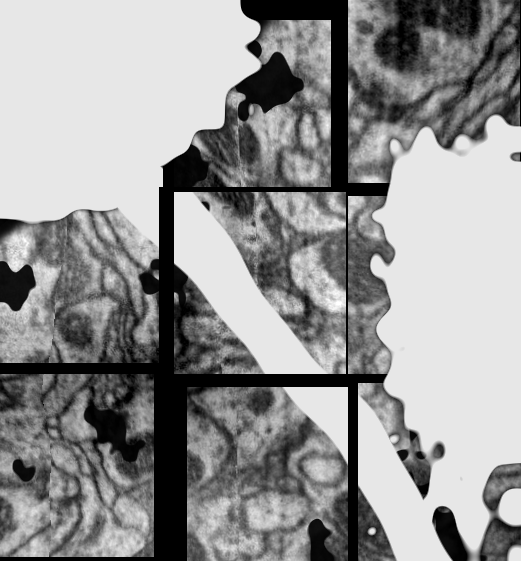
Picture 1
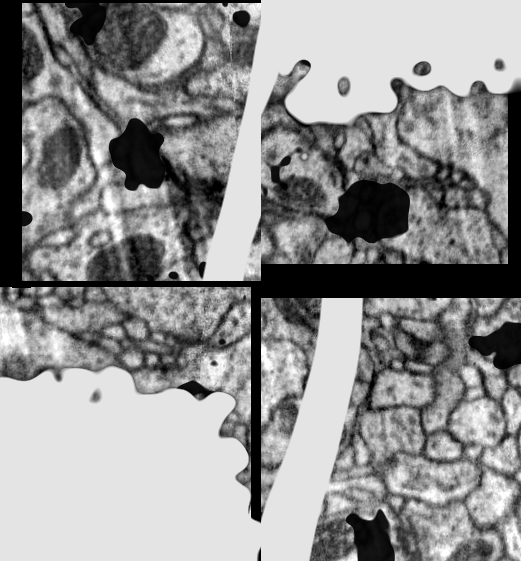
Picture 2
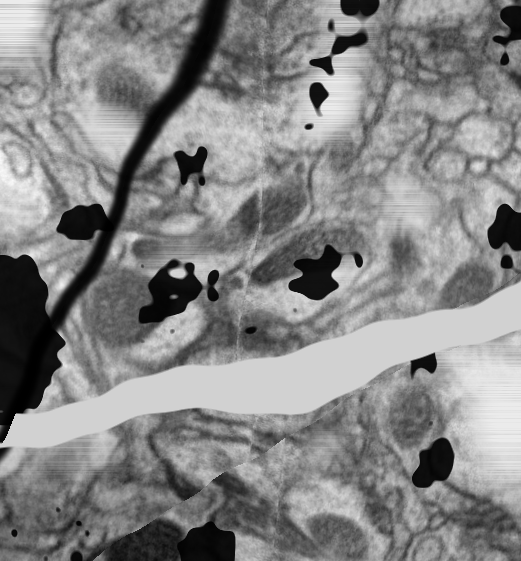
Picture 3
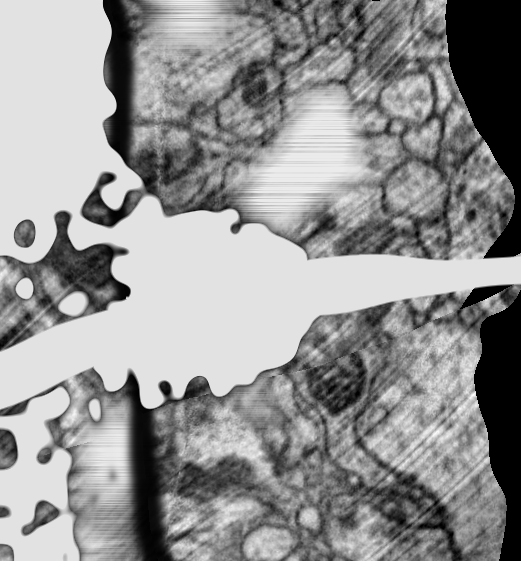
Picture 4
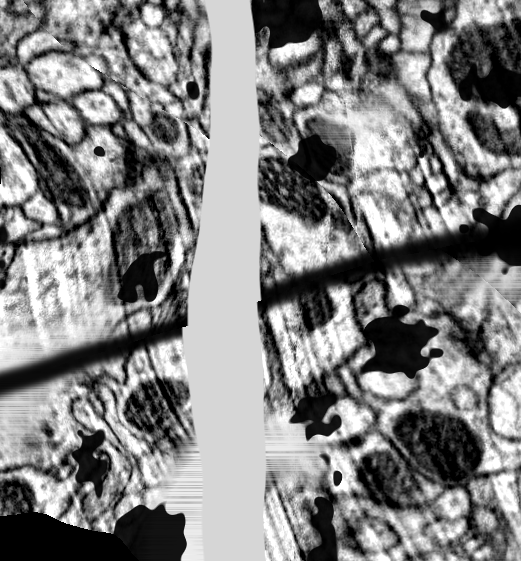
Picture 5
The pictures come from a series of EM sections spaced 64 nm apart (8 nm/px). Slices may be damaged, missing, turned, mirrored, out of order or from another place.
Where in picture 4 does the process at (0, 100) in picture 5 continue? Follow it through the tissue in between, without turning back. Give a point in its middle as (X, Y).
(423, 143)

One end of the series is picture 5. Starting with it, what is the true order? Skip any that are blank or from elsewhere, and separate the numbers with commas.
5, 1, 3, 2, 4

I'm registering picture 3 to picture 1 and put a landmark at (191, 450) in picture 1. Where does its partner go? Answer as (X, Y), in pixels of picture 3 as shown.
(327, 514)

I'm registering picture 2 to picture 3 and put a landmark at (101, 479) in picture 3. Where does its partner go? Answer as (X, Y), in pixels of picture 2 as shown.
(103, 176)

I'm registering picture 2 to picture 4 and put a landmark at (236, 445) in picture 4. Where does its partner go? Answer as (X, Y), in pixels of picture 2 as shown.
(294, 167)

